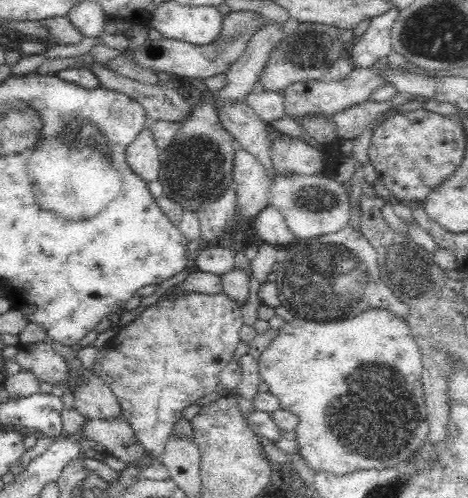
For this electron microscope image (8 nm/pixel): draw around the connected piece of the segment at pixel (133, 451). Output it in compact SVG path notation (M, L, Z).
M121 416L114 418L86 418L80 429L81 438L104 448L106 455L116 456L127 464L136 464L144 454L136 442L130 423Z

